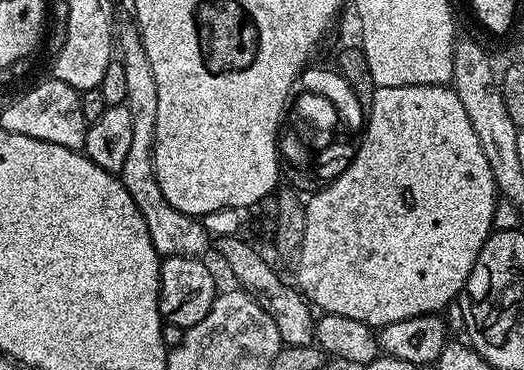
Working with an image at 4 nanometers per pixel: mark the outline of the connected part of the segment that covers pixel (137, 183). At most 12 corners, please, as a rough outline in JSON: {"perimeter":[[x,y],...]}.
{"perimeter":[[139,31],[124,51],[134,118],[118,174],[157,256],[203,257],[208,232],[166,202],[152,172],[158,85]]}

